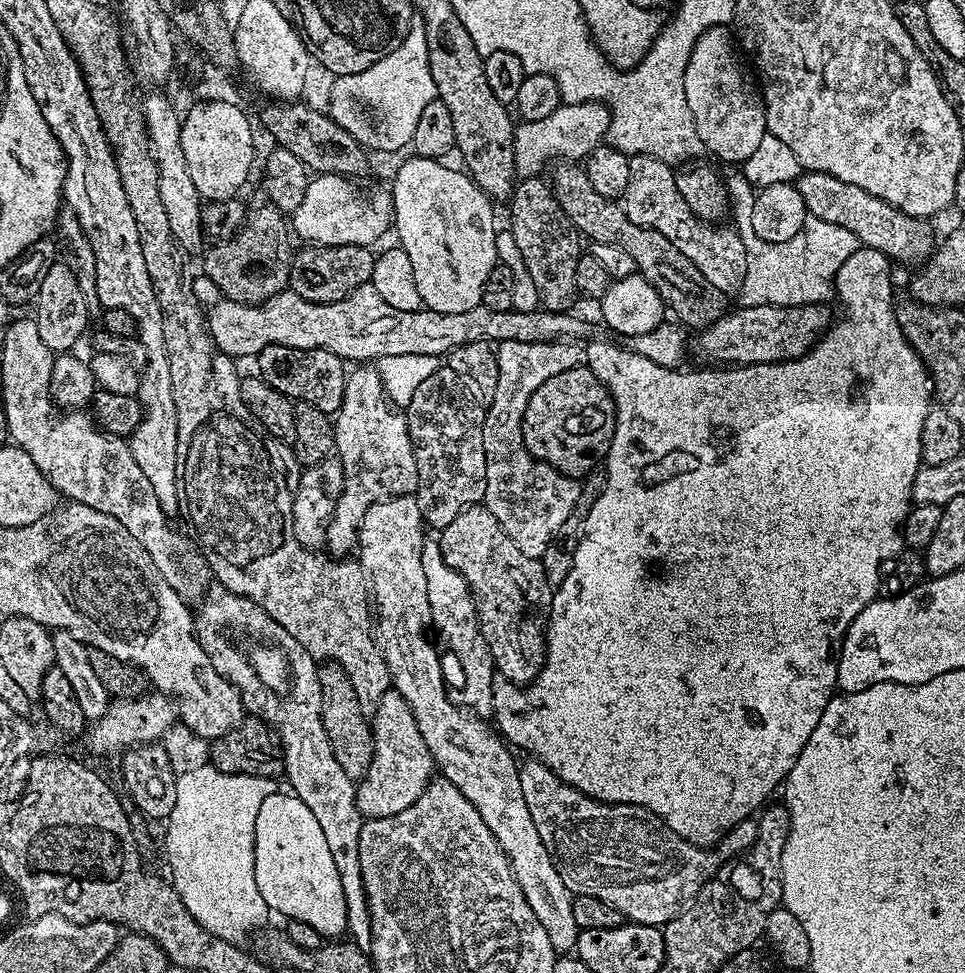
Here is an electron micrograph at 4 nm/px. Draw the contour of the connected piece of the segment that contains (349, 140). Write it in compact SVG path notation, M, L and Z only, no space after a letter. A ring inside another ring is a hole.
M268 102L260 112L260 124L276 139L279 147L290 150L313 173L332 173L334 175L356 178L359 172L368 168L364 157L365 145L357 140L342 126L332 121L327 111L319 112L305 102Z

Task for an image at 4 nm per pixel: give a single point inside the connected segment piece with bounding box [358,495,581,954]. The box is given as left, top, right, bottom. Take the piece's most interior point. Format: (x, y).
(464, 750)

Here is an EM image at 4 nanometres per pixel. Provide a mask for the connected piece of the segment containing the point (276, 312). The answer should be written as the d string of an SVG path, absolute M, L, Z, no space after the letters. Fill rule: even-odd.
M371 283L329 304L310 302L290 290L274 294L264 304L236 304L227 298L217 301L206 312L208 337L216 345L216 351L233 358L254 358L267 344L325 348L345 362L378 362L381 357L394 354L430 354L444 358L458 346L470 342L517 339L518 342L542 343L589 335L587 322L572 316L571 311L492 312L483 306L462 310L462 314L442 314L423 306L415 312L398 310L390 306Z

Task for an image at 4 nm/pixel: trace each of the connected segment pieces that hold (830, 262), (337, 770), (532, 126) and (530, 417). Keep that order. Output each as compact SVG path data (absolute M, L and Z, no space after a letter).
M740 176L727 177L728 199L730 201L730 216L734 221L734 227L740 233L741 240L745 244L746 252L746 276L744 286L738 293L738 300L741 305L750 304L773 304L774 306L794 306L795 304L818 304L827 301L830 296L830 285L835 281L838 270L850 254L854 254L858 247L858 242L850 230L844 230L842 226L834 226L834 222L822 222L815 218L809 218L804 222L804 228L794 234L781 244L768 244L758 234L754 234L752 225L752 205L750 203L750 192L744 185L744 180Z
M304 704L304 712L308 712L308 724L304 724L304 728L280 728L275 731L284 753L283 775L288 776L287 787L298 798L302 798L306 806L310 806L314 819L322 826L322 834L326 834L326 843L330 845L330 854L334 857L334 866L338 866L342 890L346 894L347 935L359 948L368 950L372 947L372 927L358 862L358 842L365 817L361 816L356 805L356 784L346 774L346 770L338 766L338 758L334 758L334 750L330 750L326 726L320 728L322 720L316 720L312 704Z
M601 101L561 103L549 117L521 121L514 130L516 173L519 177L537 176L548 163L558 159L578 162L585 159L608 134L612 124L611 109Z
M586 366L568 369L564 373L546 378L546 382L533 392L522 418L522 438L526 450L535 460L554 466L567 476L583 478L591 468L597 467L607 457L610 442L614 438L616 425L616 407L608 388L598 382L598 378Z

